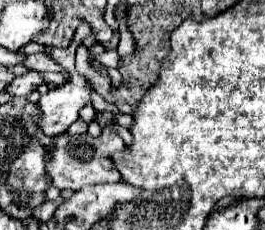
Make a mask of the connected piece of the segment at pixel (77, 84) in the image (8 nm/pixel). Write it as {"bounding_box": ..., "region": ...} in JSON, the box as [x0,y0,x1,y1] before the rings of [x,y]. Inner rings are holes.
{"bounding_box":[39,21,95,136],"region":[[[81,21],[69,50],[61,49],[58,51],[58,48],[48,46],[44,51],[70,73],[69,82],[67,82],[67,84],[63,84],[63,86],[59,86],[59,88],[55,88],[55,90],[49,90],[49,92],[43,94],[41,100],[39,100],[39,106],[41,106],[41,112],[43,112],[43,116],[41,116],[41,128],[43,128],[45,134],[49,134],[49,136],[57,136],[57,134],[67,132],[67,128],[77,120],[79,110],[91,102],[91,94],[95,92],[95,90],[93,90],[93,84],[91,84],[85,76],[81,76],[75,69],[76,49],[85,37],[91,35],[92,32],[88,23]]]}

